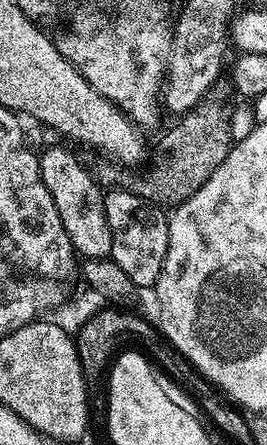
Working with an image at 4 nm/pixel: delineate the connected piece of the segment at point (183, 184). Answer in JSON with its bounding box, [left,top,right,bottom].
[91,78,236,208]

